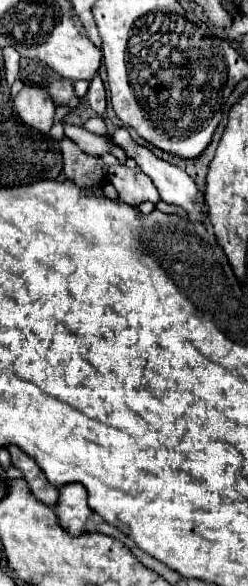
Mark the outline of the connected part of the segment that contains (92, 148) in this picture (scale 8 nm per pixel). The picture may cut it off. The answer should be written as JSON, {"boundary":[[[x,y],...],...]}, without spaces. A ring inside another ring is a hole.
{"boundary":[[[63,122],[65,126],[65,136],[75,140],[79,144],[79,148],[91,156],[101,156],[101,154],[107,154],[111,152],[113,148],[113,142],[109,138],[103,138],[103,136],[97,136],[97,134],[91,134],[87,132],[85,128],[79,128],[79,126],[71,126],[67,122]]]}

